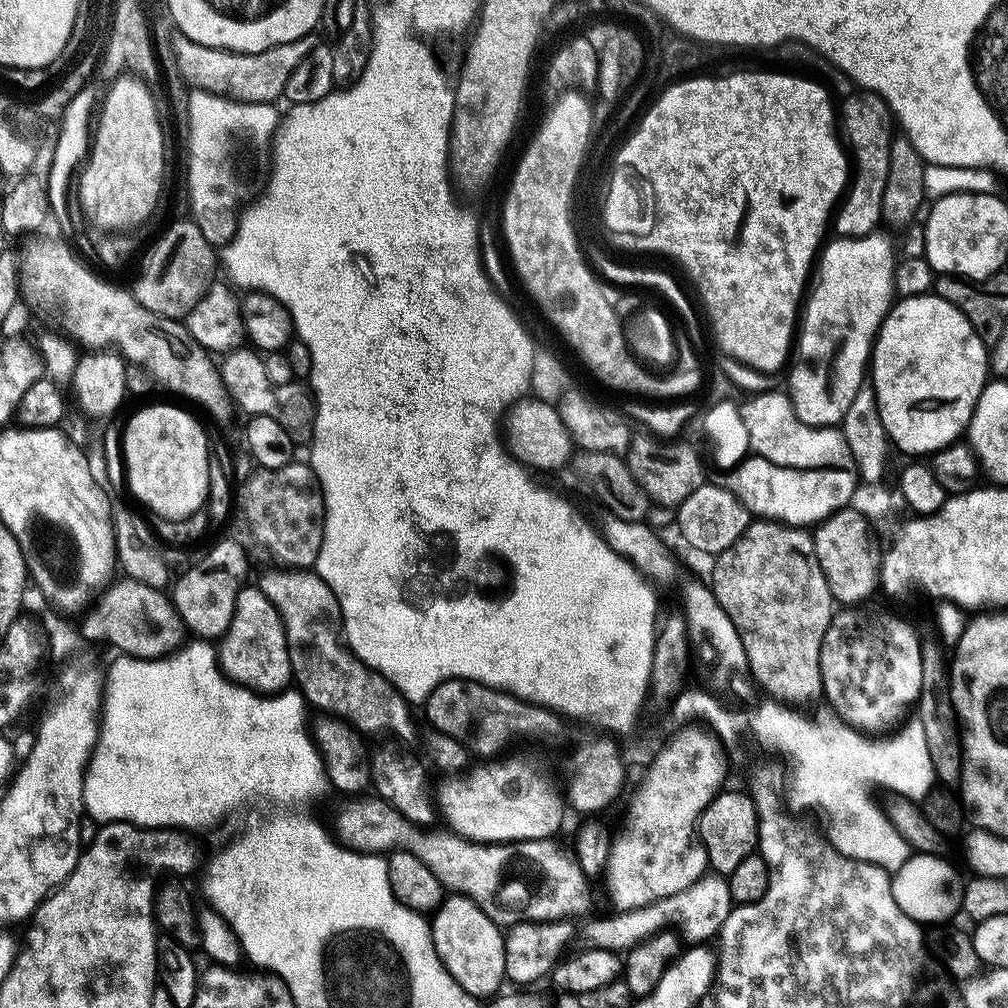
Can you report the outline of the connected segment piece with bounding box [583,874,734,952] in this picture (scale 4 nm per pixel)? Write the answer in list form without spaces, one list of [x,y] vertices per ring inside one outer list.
[[[705,874],[676,894],[668,895],[630,911],[592,920],[584,928],[584,944],[590,948],[610,949],[611,952],[626,952],[664,929],[676,931],[683,941],[702,944],[710,936],[715,937],[733,907],[728,881],[723,875]]]

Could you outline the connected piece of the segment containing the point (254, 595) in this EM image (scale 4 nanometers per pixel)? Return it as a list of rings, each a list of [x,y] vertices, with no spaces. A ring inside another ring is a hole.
[[[259,586],[240,589],[230,626],[218,640],[218,663],[233,684],[257,694],[282,692],[293,683],[282,618]]]

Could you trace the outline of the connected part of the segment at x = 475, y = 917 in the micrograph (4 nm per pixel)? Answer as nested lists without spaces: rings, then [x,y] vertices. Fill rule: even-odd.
[[[455,894],[449,895],[436,909],[430,923],[438,958],[442,958],[446,970],[456,979],[458,986],[477,998],[495,997],[501,991],[500,983],[506,980],[501,925],[490,919],[473,900]]]

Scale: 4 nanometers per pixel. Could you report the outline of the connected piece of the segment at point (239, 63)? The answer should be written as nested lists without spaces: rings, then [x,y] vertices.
[[[179,34],[173,37],[172,60],[189,89],[212,92],[215,96],[226,96],[247,104],[279,101],[290,74],[306,56],[305,45],[300,42],[279,44],[261,52],[225,52],[222,48],[207,48]]]

